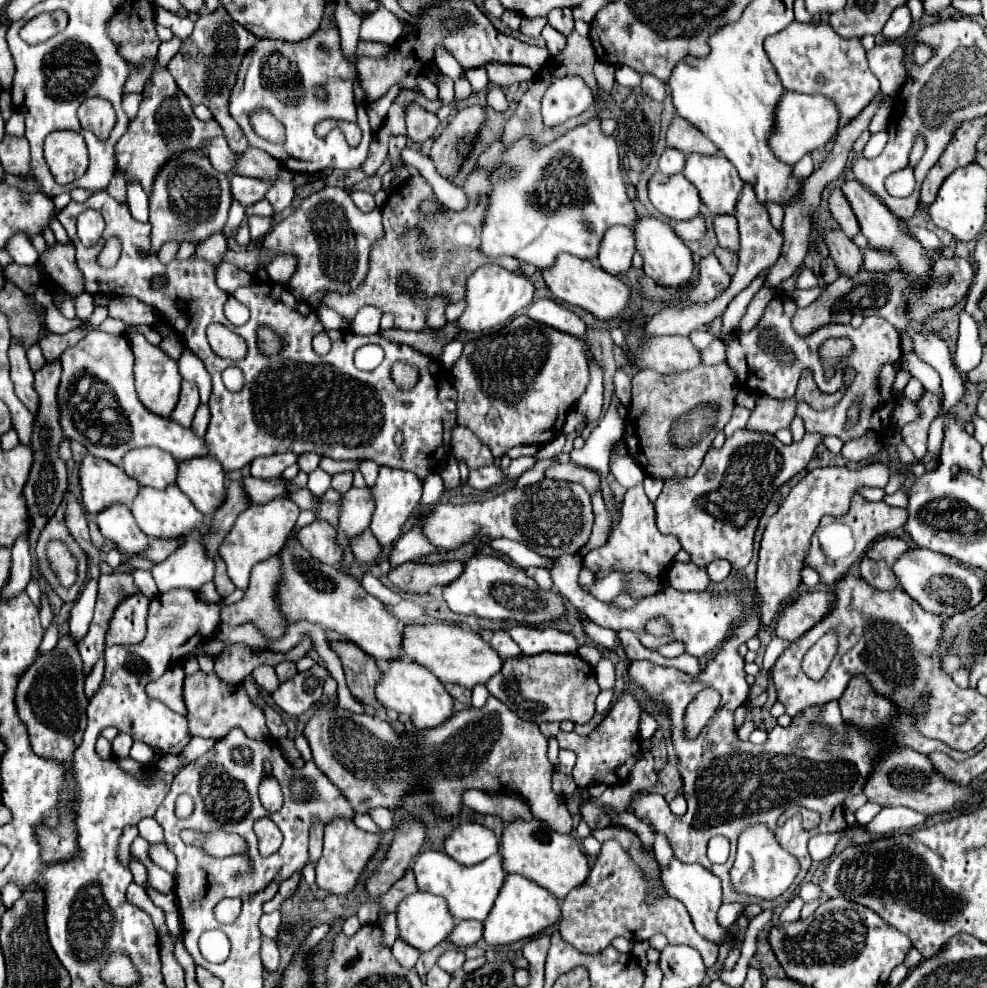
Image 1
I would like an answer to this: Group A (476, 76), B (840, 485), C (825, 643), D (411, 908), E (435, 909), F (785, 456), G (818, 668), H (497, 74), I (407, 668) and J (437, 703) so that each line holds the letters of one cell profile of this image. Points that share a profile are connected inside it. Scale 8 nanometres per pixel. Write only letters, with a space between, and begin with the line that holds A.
A
B
C G
D E
F
H
I J

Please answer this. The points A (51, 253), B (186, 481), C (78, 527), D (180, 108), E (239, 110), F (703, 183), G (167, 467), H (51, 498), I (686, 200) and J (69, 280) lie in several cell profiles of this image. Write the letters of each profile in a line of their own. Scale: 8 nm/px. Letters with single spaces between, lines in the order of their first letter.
A J
B
C
D
E
F
G
H
I

